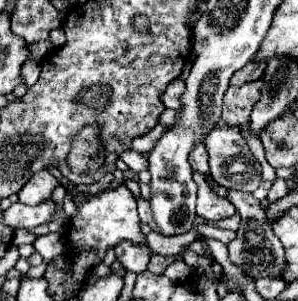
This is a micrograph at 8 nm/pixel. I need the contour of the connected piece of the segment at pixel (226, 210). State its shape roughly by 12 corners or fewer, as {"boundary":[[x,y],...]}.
{"boundary":[[195,172],[199,184],[197,216],[215,222],[235,214],[235,206],[217,196]]}

